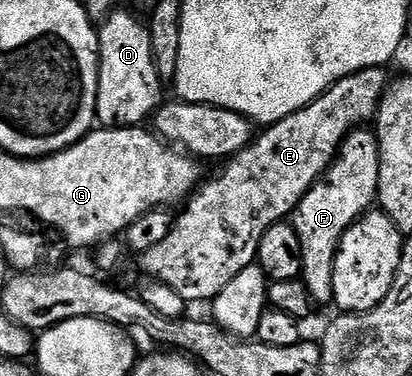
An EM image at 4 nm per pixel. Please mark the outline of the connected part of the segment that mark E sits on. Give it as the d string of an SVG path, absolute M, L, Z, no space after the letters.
M368 68L336 80L315 102L268 125L262 136L260 133L242 152L228 157L225 169L190 195L185 213L174 219L167 238L140 257L148 279L171 286L187 302L212 302L239 270L254 264L263 234L273 224L292 217L307 190L333 165L341 143L376 117L391 80L387 73L385 68Z

